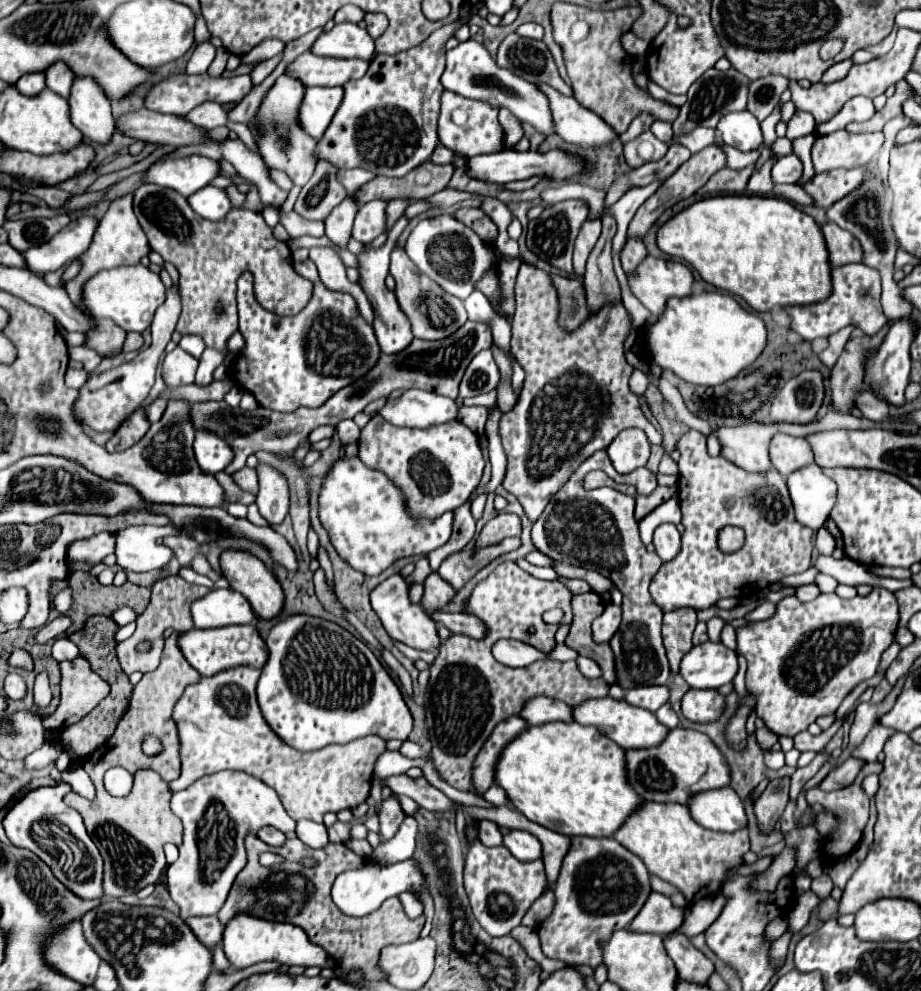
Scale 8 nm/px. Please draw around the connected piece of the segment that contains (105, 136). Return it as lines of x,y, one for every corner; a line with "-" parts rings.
76,78
70,94
70,116
74,126
98,146
106,146
116,132
110,102
92,78

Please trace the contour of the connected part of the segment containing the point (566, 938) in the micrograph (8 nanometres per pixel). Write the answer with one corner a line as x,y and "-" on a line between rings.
570,836
570,848
564,856
562,870
553,890
556,902
552,914
538,924
542,952
548,958
562,960
566,964
584,964
592,968
600,966
604,942
608,942
608,938
616,930
622,930
632,922
632,918
638,914
638,908
642,908
642,902
646,902
650,890
652,888
644,862
636,854
626,850
620,842
616,842
614,838

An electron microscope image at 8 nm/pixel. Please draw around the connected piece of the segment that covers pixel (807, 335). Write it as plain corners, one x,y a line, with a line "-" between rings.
846,264
842,268
832,268
832,282
834,282
834,294
830,298
810,306
786,308
786,312
792,316
792,330
798,332
804,340
832,336
844,326
856,326
864,334
872,336
886,324
888,318
882,314
882,304
880,304
882,284
878,270
866,264

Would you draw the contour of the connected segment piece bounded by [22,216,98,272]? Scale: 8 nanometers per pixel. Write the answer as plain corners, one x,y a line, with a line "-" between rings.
80,216
72,220
66,228
62,228
56,234
56,238
34,250
22,252
22,256
26,258
28,268
34,272
58,270
88,250
96,234
96,228
98,228
98,218

